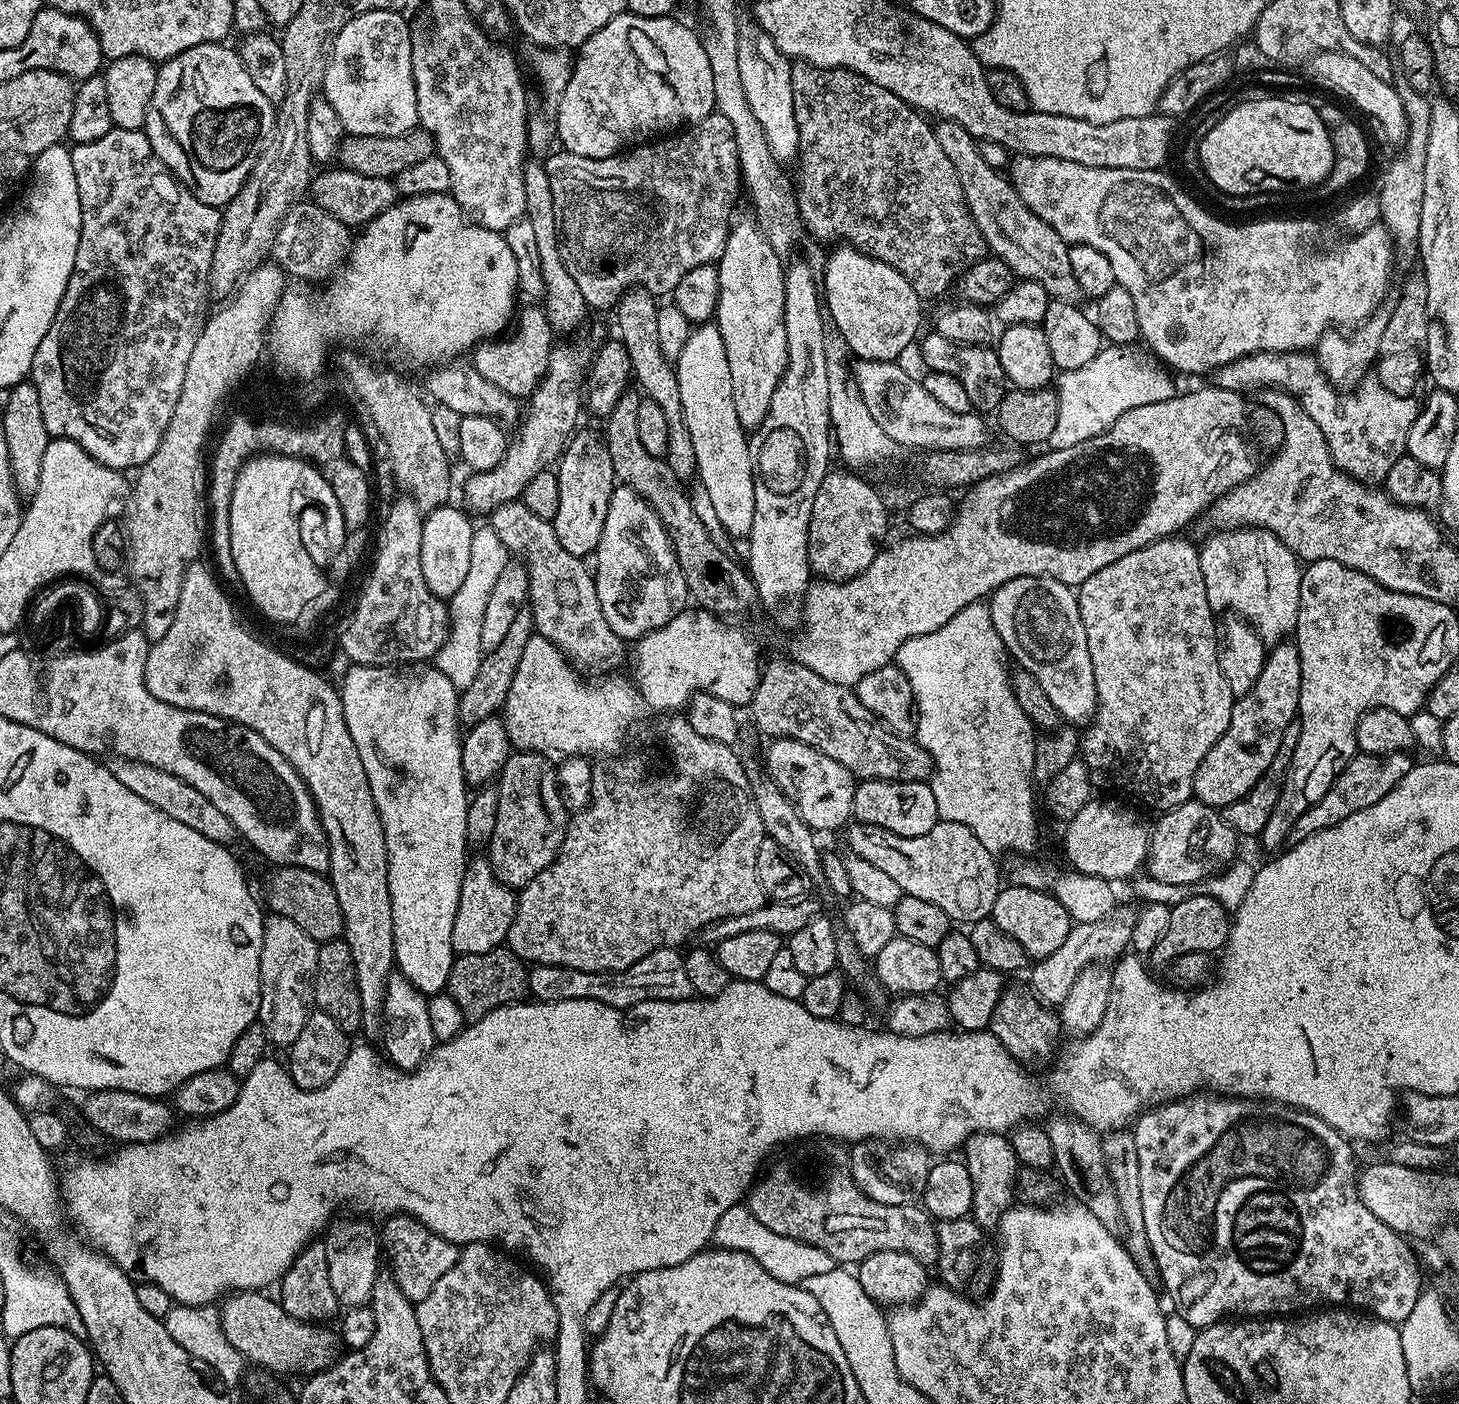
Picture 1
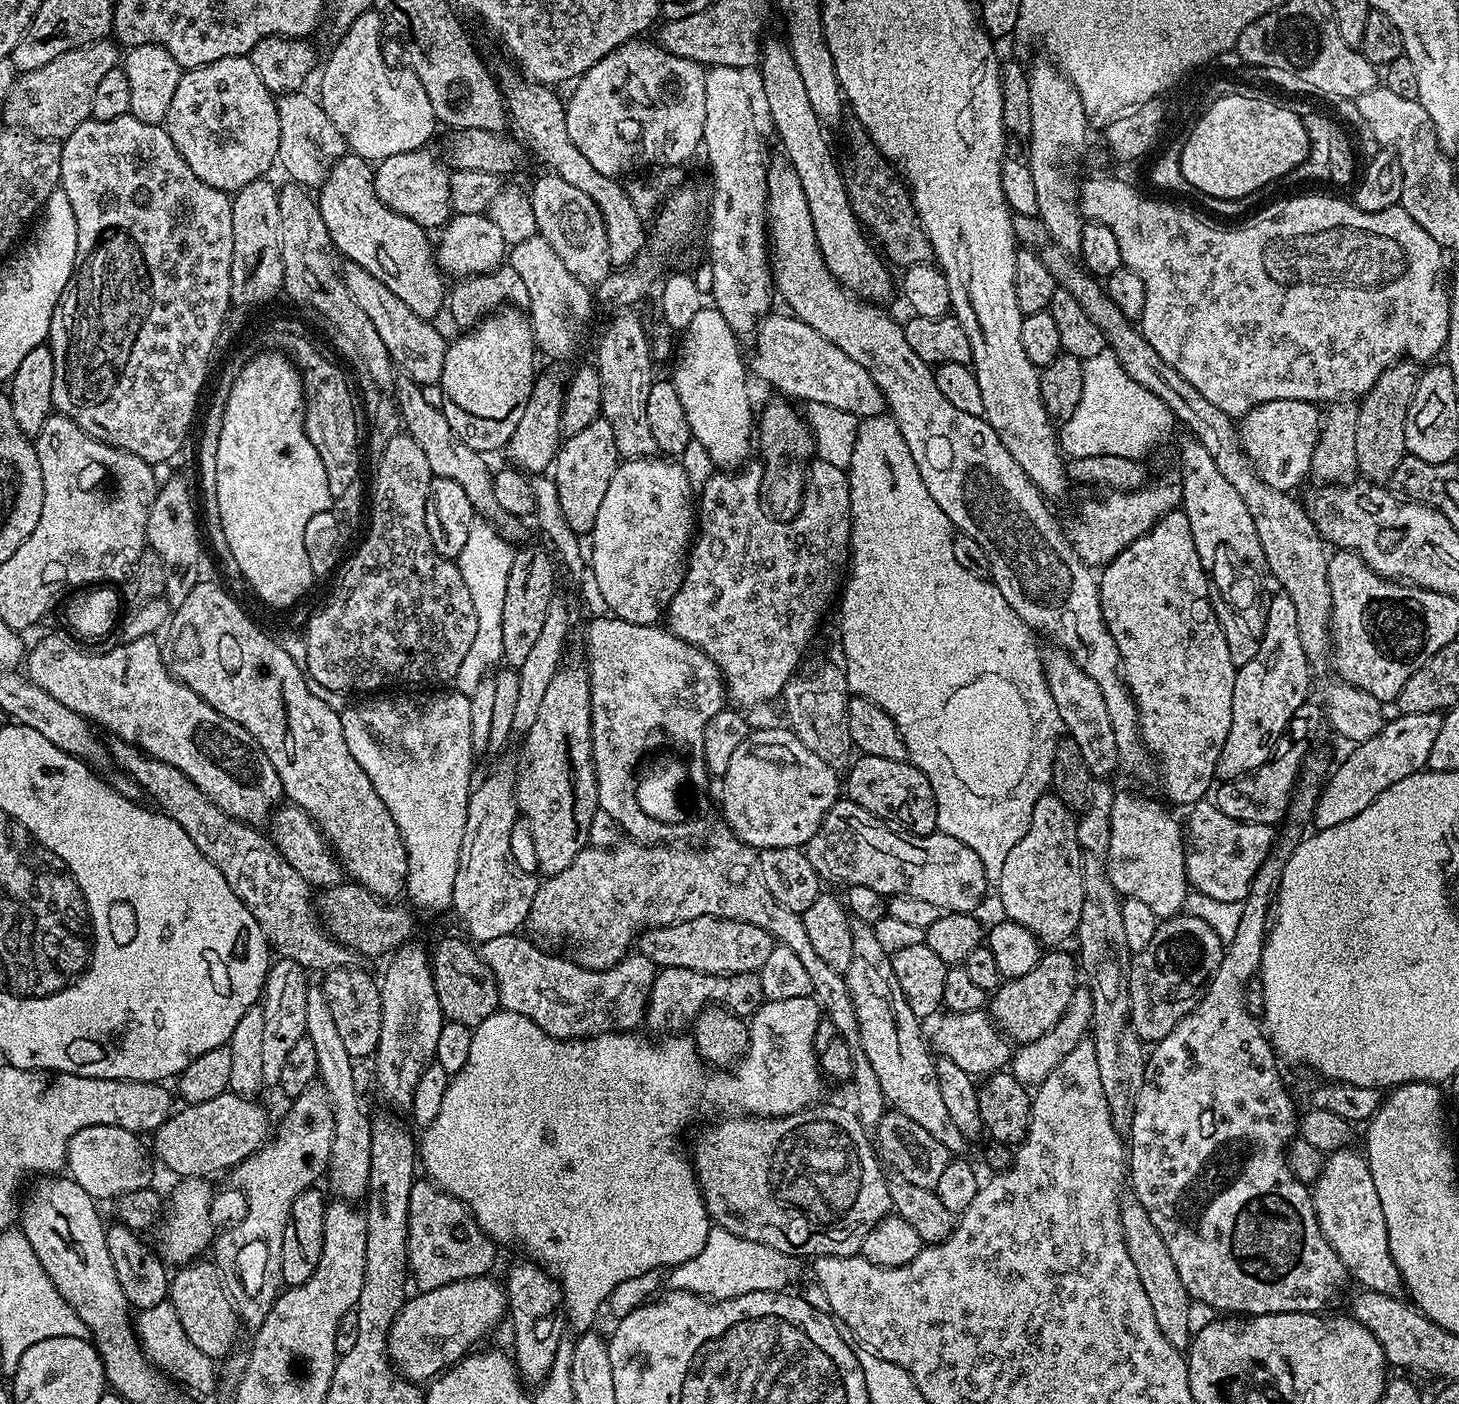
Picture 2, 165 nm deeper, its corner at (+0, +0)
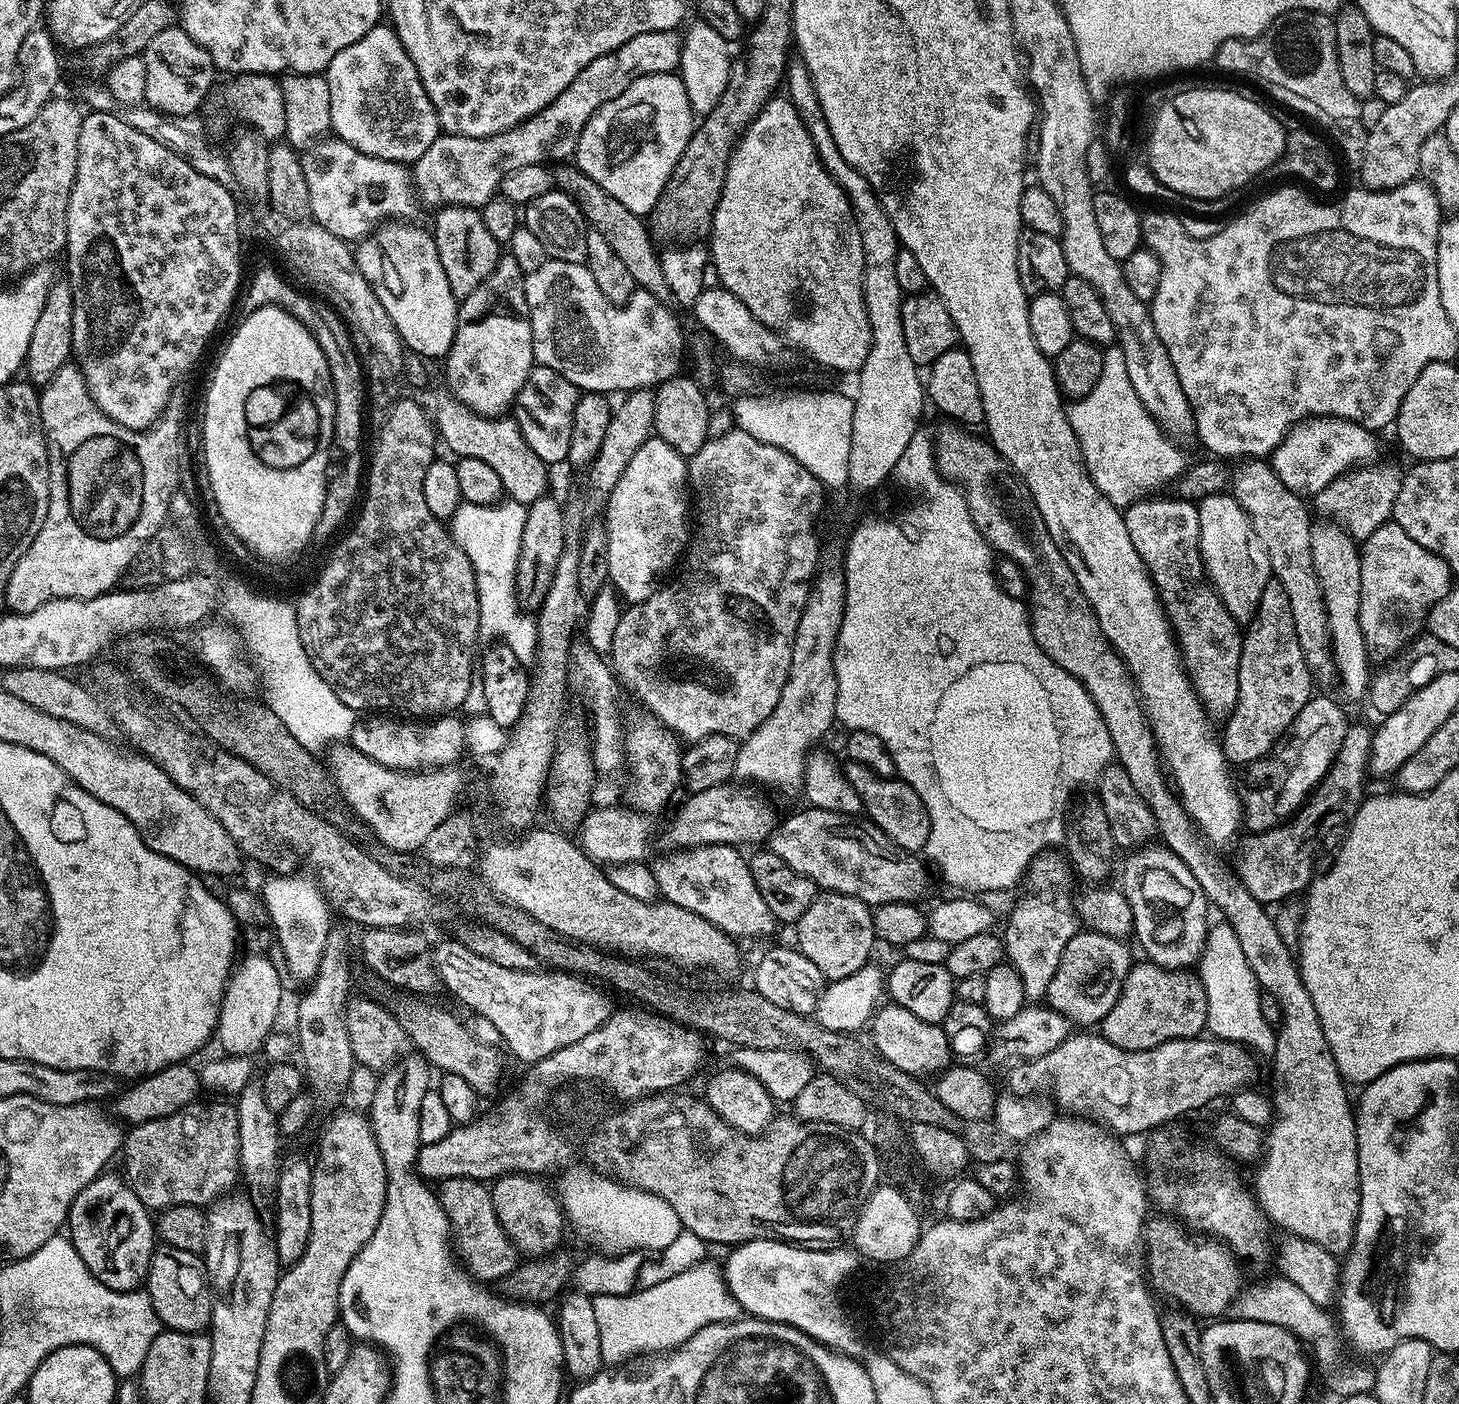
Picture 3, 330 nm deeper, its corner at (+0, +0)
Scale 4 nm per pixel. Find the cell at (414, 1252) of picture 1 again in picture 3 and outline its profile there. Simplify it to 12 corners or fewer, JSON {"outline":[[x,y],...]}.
{"outline":[[439,1181],[455,1255],[477,1282],[500,1282],[518,1253],[489,1185]]}

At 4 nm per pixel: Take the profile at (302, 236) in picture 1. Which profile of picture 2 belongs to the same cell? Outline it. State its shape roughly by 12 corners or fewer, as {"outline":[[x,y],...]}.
{"outline":[[345,263],[366,310],[393,365],[435,385],[449,341],[362,266]]}

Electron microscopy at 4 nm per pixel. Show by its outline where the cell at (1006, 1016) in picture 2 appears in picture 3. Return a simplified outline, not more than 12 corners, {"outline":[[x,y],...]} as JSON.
{"outline":[[1077,931],[1047,1007],[1084,1030],[1118,1002],[1134,957],[1123,939]]}

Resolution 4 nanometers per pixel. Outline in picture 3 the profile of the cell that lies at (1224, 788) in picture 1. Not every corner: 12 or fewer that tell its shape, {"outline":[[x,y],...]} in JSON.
{"outline":[[1266,582],[1240,646],[1229,765],[1262,758],[1314,695],[1290,598]]}

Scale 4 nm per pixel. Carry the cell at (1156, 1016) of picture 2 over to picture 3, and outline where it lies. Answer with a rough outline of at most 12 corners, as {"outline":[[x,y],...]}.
{"outline":[[1133,963],[1099,1031],[1150,1050],[1199,1037],[1206,990],[1192,970]]}

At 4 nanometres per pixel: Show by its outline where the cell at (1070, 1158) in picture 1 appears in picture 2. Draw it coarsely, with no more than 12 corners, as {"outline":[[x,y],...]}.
{"outline":[[1121,1199],[1126,1254],[1170,1346],[1187,1349],[1192,1300],[1158,1226]]}

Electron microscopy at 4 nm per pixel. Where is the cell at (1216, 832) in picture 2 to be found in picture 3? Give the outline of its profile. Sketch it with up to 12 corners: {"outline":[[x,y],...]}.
{"outline":[[1349,726],[1300,811],[1245,835],[1236,877],[1276,906],[1366,799],[1373,729]]}

